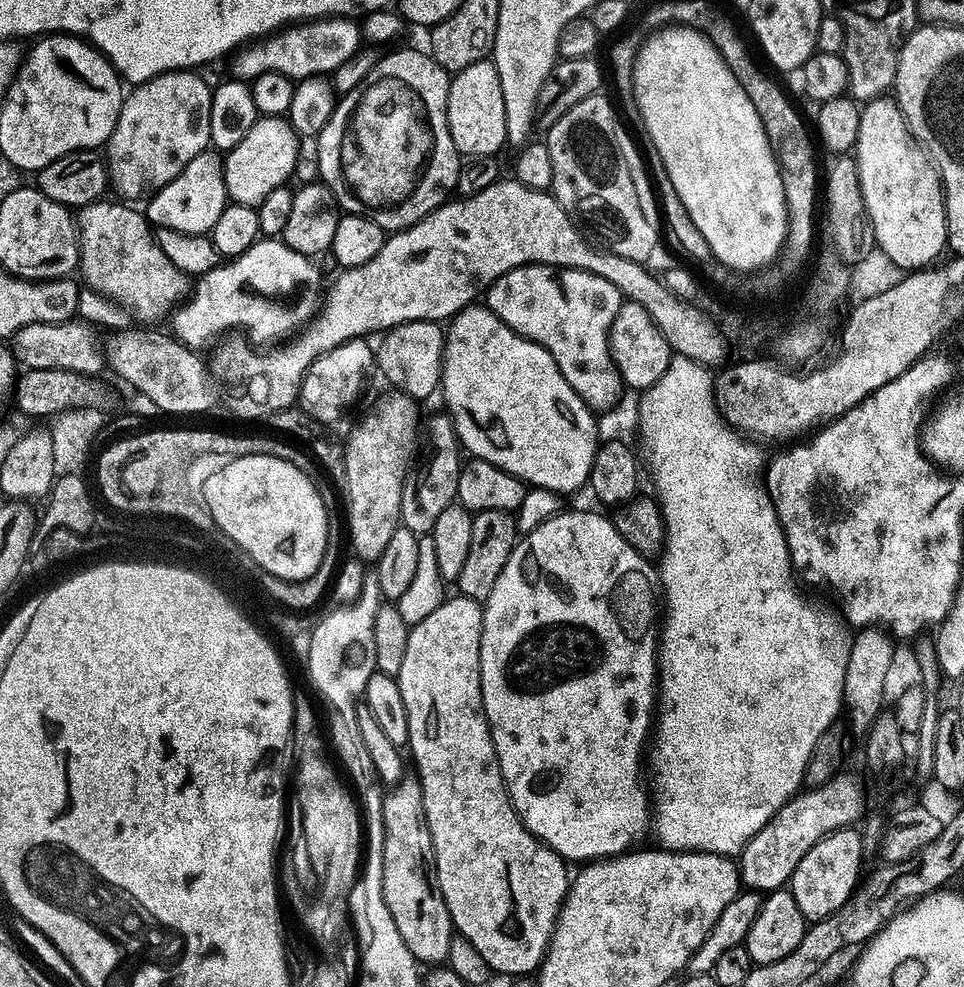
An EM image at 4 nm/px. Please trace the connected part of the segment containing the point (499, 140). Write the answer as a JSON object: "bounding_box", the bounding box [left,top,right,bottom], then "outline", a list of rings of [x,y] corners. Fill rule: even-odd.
{"bounding_box":[448,59,508,158],"outline":[[[491,59],[474,62],[451,77],[448,86],[448,129],[450,138],[454,138],[454,146],[464,158],[478,154],[496,156],[499,148],[505,147],[508,139],[506,102],[498,70]]]}

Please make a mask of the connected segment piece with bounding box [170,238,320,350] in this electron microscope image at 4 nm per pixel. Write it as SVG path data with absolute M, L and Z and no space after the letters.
M261 238L256 241L250 250L242 255L229 259L209 272L204 273L195 283L194 293L171 319L172 328L176 339L187 344L193 350L203 349L203 344L211 336L219 337L227 333L231 324L245 324L253 328L262 339L268 340L275 332L291 333L296 324L296 288L316 288L320 284L320 272L315 268L309 257L294 250L280 238Z

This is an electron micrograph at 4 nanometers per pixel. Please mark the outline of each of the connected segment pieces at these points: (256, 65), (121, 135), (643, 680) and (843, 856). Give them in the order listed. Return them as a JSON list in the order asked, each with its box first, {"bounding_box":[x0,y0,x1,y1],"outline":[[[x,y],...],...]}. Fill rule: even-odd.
[{"bounding_box":[231,18,361,82],"outline":[[[317,18],[296,22],[241,47],[235,53],[231,75],[237,80],[251,82],[267,72],[281,72],[293,81],[305,80],[308,76],[323,76],[335,72],[351,56],[361,51],[360,25],[352,18]]]},{"bounding_box":[106,70,213,202],"outline":[[[192,70],[164,72],[148,80],[145,84],[135,85],[125,95],[124,105],[112,136],[106,145],[106,163],[111,187],[121,192],[123,199],[136,202],[143,192],[155,194],[170,183],[184,167],[198,154],[209,151],[212,135],[210,134],[210,110],[212,109],[213,89]]]},{"bounding_box":[480,510,662,862],"outline":[[[561,510],[555,516],[551,516],[549,520],[543,520],[530,533],[527,533],[526,540],[528,545],[519,553],[520,564],[517,562],[509,562],[502,570],[502,574],[498,576],[498,582],[494,584],[494,590],[490,590],[486,603],[483,605],[484,610],[484,630],[482,634],[482,646],[480,647],[480,680],[482,682],[482,690],[484,694],[484,708],[488,713],[491,723],[497,729],[500,728],[506,735],[512,739],[512,748],[516,751],[516,760],[520,763],[520,773],[516,777],[511,777],[510,780],[510,795],[513,804],[522,805],[522,819],[527,825],[529,832],[531,832],[537,839],[543,840],[549,848],[555,849],[560,856],[564,857],[565,861],[573,862],[572,860],[580,860],[579,862],[595,862],[601,858],[609,856],[621,855],[633,847],[635,840],[640,840],[644,836],[644,831],[649,831],[650,828],[650,800],[644,797],[644,792],[640,789],[640,751],[644,748],[644,739],[649,739],[650,729],[654,724],[654,697],[656,691],[656,678],[654,672],[654,658],[658,655],[658,612],[656,616],[656,607],[661,607],[662,604],[662,585],[660,582],[660,573],[655,567],[650,565],[649,557],[641,554],[638,550],[634,550],[634,546],[630,546],[630,542],[626,542],[626,538],[622,538],[622,534],[616,529],[615,523],[611,519],[608,520],[604,516],[599,516],[596,512],[567,512]],[[516,632],[532,632],[520,645],[516,648]]]},{"bounding_box":[790,827,864,922],"outline":[[[855,827],[839,828],[824,836],[798,862],[790,881],[790,891],[809,921],[815,922],[831,917],[852,898],[862,880],[860,863],[864,860],[864,840]]]}]

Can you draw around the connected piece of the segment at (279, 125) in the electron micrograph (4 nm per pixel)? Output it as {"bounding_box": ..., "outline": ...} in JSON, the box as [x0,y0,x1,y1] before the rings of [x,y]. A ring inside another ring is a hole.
{"bounding_box":[224,116,301,206],"outline":[[[260,116],[250,126],[250,134],[238,142],[224,156],[224,177],[228,195],[237,204],[258,206],[275,188],[283,188],[289,183],[296,159],[300,156],[301,137],[284,116]]]}

